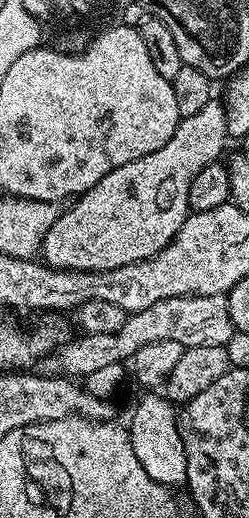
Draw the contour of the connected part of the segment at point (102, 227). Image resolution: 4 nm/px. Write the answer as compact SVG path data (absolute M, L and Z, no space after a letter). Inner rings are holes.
M212 101L199 112L193 113L193 117L180 118L173 137L169 137L169 141L157 149L157 153L145 153L145 157L137 157L137 161L129 161L129 165L121 165L105 173L105 177L101 177L93 189L78 196L70 204L72 207L64 210L57 221L53 221L49 233L45 233L43 238L42 262L57 271L108 271L151 259L172 243L175 234L187 220L189 185L193 177L197 177L205 165L220 158L219 154L226 149L227 142L227 109L222 102Z

